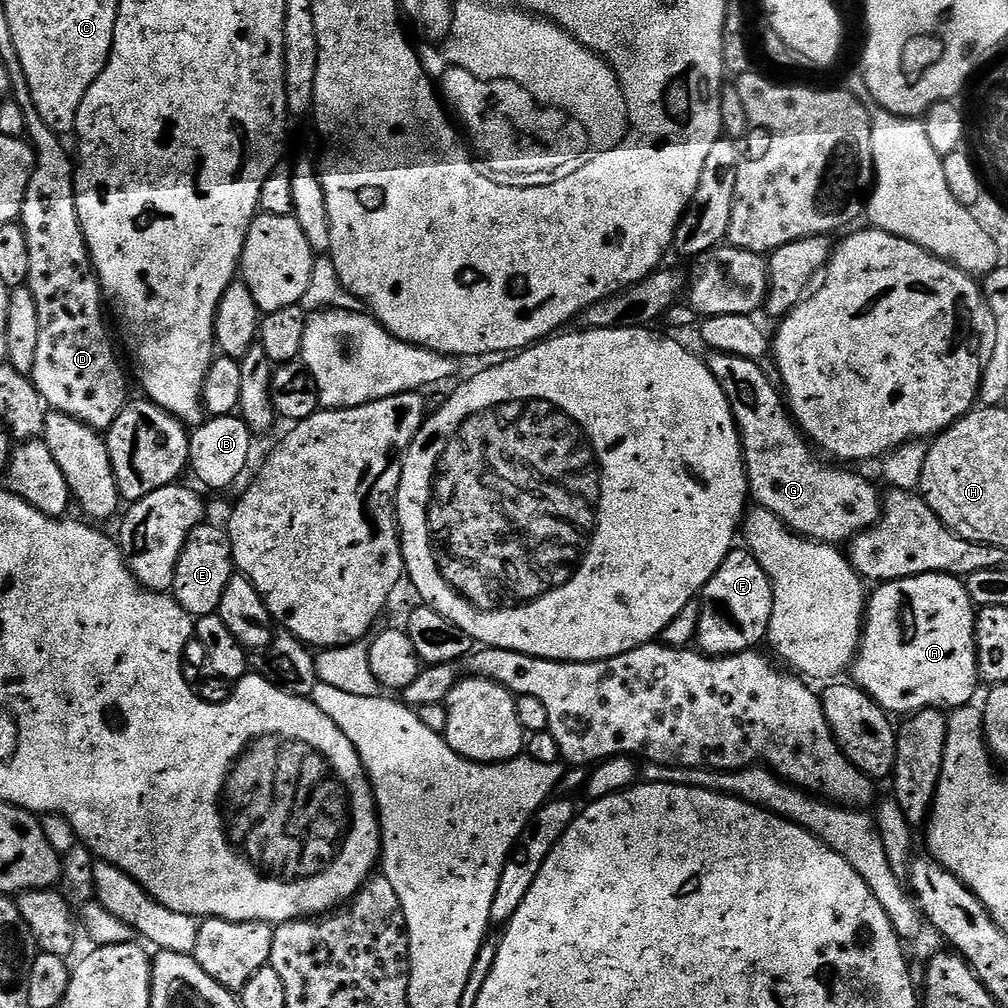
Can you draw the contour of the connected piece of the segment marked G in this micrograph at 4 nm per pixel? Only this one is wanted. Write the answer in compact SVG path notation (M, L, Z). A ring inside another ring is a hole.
M709 351L707 355L708 369L712 371L714 378L718 378L732 407L736 429L740 432L740 445L744 451L744 469L748 471L748 491L751 499L759 507L772 513L777 521L783 522L791 531L807 539L818 540L822 544L847 545L860 532L875 526L882 513L882 492L879 492L866 477L851 472L848 469L851 467L837 466L835 463L823 464L816 457L817 449L800 431L791 412L788 411L781 389L774 380L772 385L771 378L760 369L761 365L757 361L738 358L725 352Z

